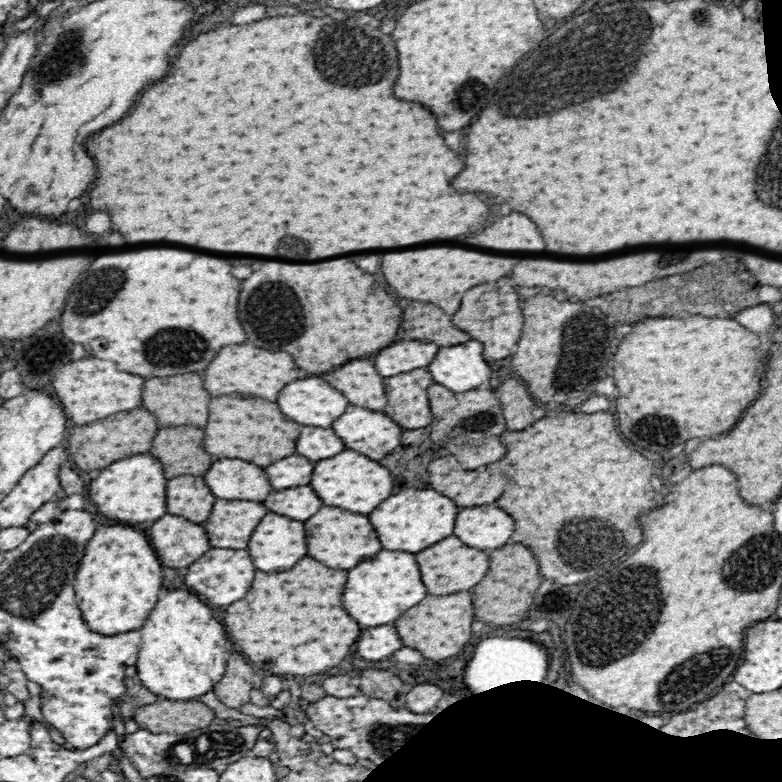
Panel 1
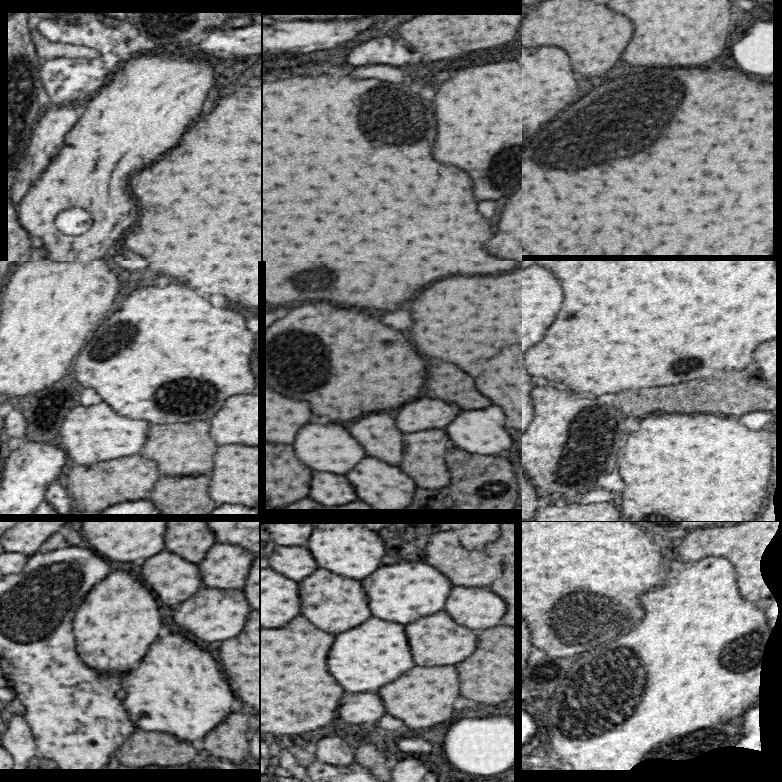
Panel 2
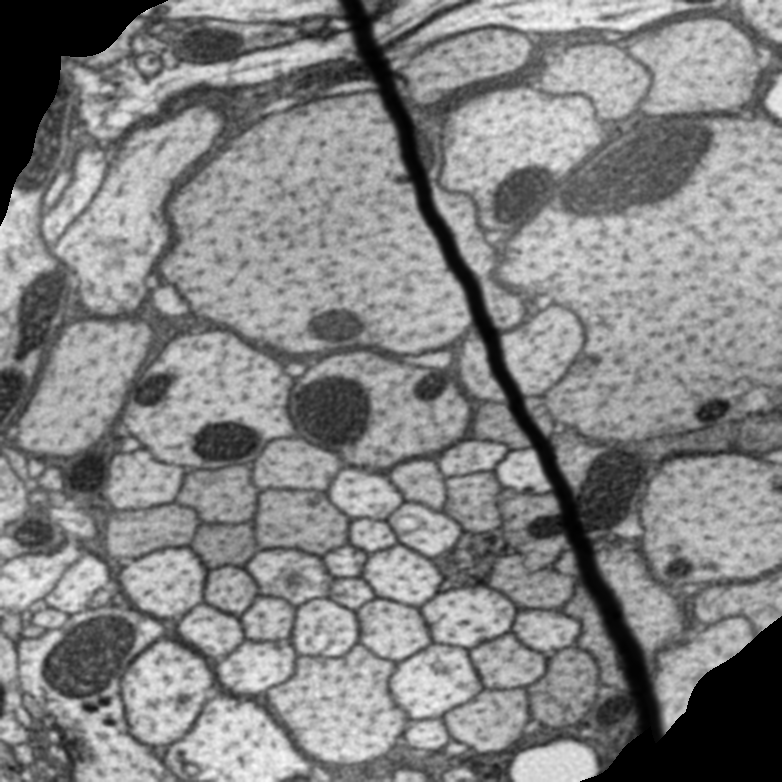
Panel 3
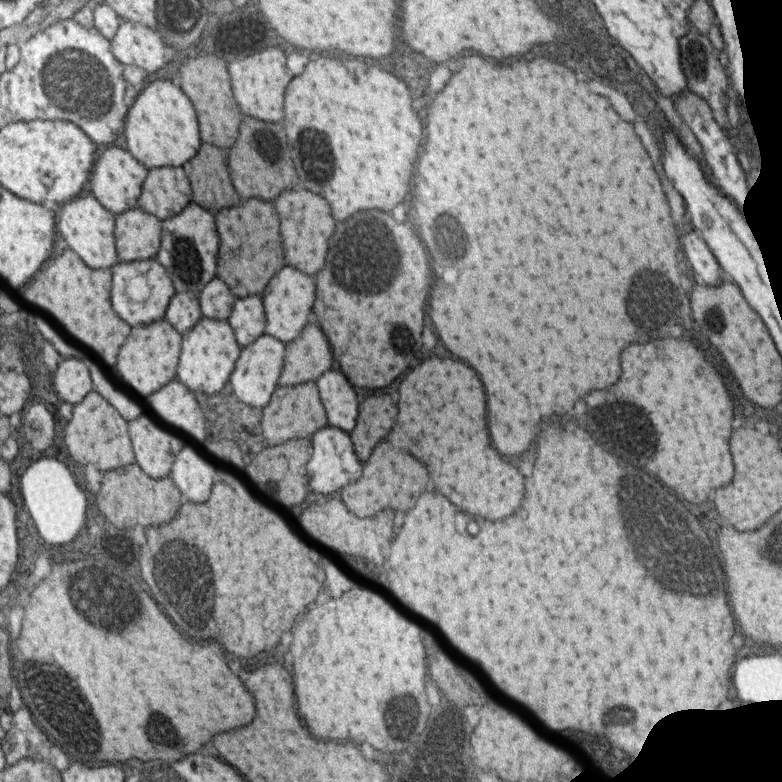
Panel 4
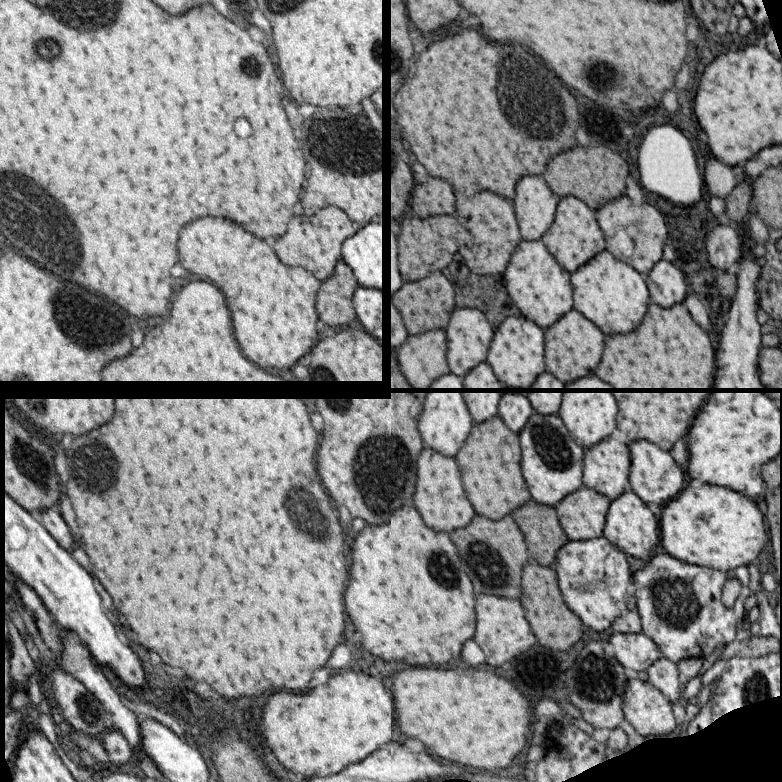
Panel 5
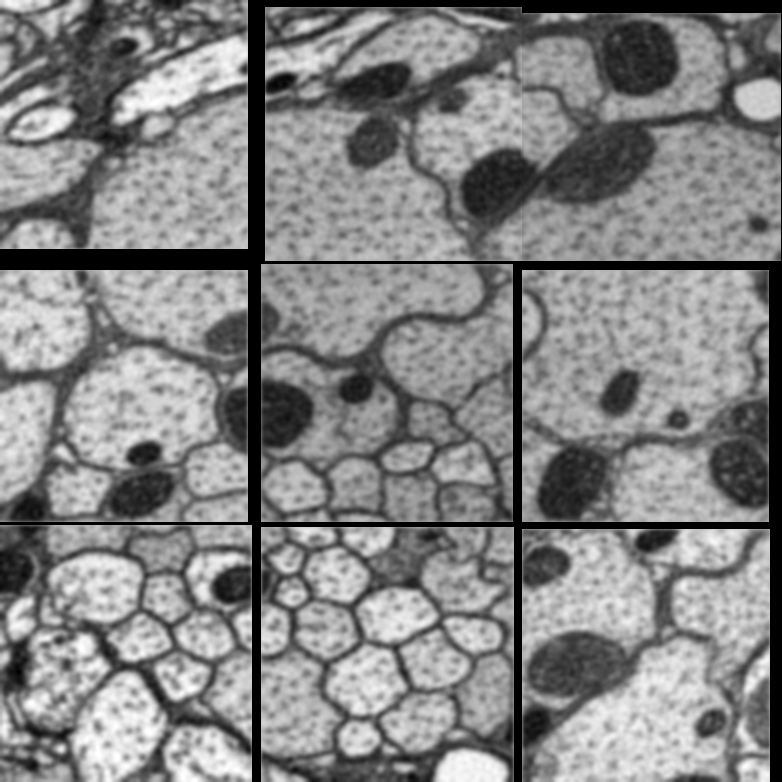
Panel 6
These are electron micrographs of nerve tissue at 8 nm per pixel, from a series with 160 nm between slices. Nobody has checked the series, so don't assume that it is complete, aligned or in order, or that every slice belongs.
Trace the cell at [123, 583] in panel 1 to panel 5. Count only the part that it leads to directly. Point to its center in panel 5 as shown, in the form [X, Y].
[708, 524]

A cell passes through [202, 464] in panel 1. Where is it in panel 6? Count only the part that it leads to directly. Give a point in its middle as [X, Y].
[160, 552]

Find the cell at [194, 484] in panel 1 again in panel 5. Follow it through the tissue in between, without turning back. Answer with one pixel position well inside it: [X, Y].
[583, 512]

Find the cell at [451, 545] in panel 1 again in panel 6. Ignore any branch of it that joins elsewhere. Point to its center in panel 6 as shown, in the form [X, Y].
[431, 663]

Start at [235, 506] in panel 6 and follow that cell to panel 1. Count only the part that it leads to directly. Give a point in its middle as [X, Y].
[245, 427]

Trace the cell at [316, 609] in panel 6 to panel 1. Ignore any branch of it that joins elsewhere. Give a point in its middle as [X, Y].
[340, 540]

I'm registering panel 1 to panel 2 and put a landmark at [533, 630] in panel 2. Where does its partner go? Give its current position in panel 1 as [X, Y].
[534, 564]

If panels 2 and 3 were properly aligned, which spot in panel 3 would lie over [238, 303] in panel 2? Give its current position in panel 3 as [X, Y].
[285, 344]

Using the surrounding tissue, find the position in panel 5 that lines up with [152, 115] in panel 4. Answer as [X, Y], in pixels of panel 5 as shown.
[598, 583]

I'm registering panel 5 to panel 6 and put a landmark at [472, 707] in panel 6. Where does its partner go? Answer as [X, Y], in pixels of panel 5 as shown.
[608, 189]

